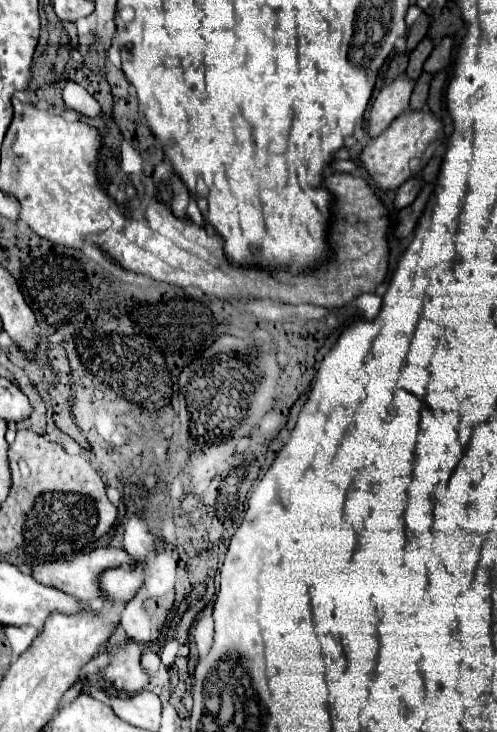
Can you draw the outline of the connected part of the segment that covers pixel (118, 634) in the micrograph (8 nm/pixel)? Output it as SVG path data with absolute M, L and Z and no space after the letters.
M117 626L107 642L107 648L111 650L111 660L105 668L101 668L103 680L111 686L115 686L115 682L121 682L121 688L125 692L143 690L149 684L149 676L141 666L143 646L127 640L123 628Z

